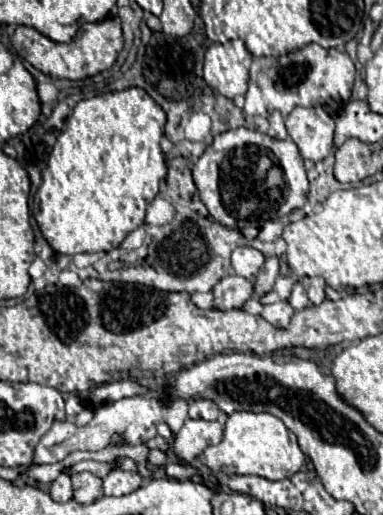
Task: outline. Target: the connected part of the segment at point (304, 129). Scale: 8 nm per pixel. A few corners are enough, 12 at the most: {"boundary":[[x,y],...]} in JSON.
{"boundary":[[294,108],[286,128],[302,158],[332,152],[334,120],[322,108]]}

